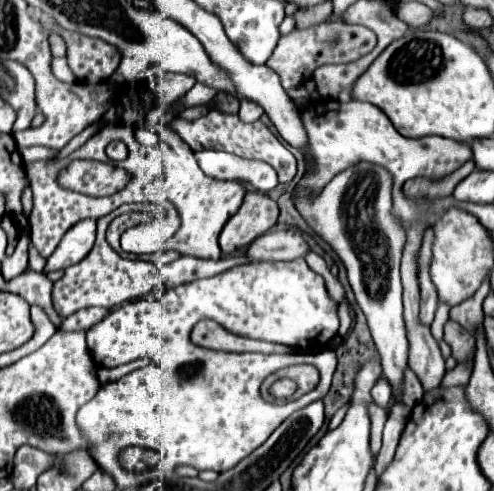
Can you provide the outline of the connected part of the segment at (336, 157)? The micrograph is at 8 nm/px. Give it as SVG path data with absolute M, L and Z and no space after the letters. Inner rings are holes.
M320 98L320 100L310 101L306 107L300 110L300 120L304 124L308 142L304 146L304 152L312 164L308 172L302 176L302 180L294 188L294 200L306 196L306 198L316 198L322 188L340 172L344 172L350 166L356 166L358 162L370 162L378 164L384 170L390 172L394 188L392 188L392 216L398 218L400 222L408 224L414 220L414 208L412 200L406 200L402 194L402 184L410 178L416 176L444 176L454 172L458 164L464 164L470 160L470 146L466 144L450 144L450 140L442 140L438 136L426 136L422 140L412 140L400 136L394 128L392 122L384 116L380 108L368 102L360 100L350 100L350 102L338 102L334 98Z

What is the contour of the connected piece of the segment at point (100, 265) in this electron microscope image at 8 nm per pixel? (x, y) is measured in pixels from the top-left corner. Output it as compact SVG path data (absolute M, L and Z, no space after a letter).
M144 204L120 206L118 210L114 210L114 212L110 212L110 214L100 218L97 221L94 248L90 250L90 254L82 262L66 268L64 276L58 282L54 282L54 288L52 288L52 304L54 304L54 310L58 312L58 316L62 320L68 318L68 316L72 316L78 310L90 308L90 306L114 308L114 306L118 306L122 302L136 300L136 298L152 292L154 286L158 286L158 268L152 262L144 262L144 260L124 260L106 242L106 231L112 220L116 216L124 214L124 212L136 212L136 210L142 210L144 212Z

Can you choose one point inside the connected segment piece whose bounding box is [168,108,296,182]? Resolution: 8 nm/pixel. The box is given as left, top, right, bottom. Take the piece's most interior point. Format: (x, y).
(216, 130)

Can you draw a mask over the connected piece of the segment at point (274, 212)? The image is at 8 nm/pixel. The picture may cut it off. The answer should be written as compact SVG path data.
M246 192L240 210L224 225L219 235L219 246L224 254L232 254L248 246L254 238L268 232L278 220L278 204L260 192Z

